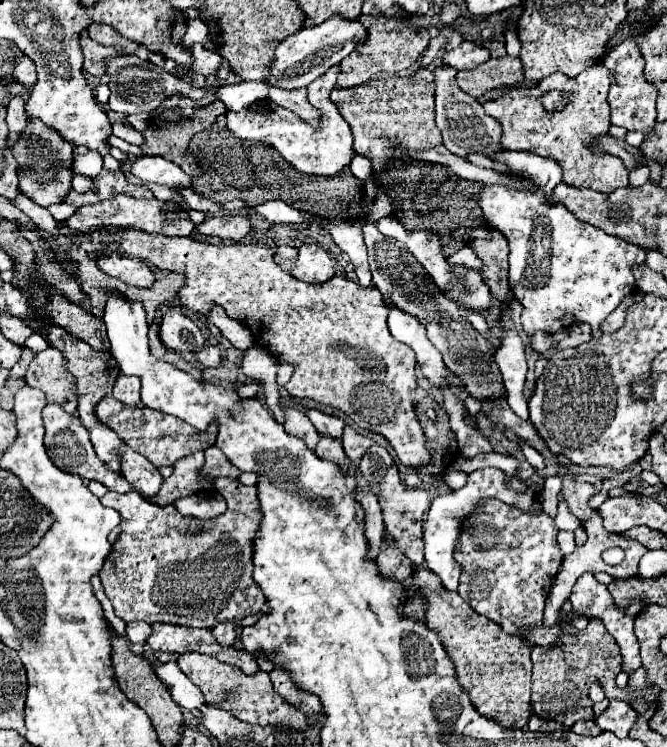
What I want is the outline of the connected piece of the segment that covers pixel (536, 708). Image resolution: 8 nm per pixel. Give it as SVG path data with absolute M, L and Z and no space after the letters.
M592 619L584 631L576 635L568 635L560 631L562 645L554 645L556 649L532 649L532 713L542 719L556 719L566 727L572 727L580 719L588 719L586 713L592 709L592 701L588 697L590 685L596 681L602 685L604 679L616 679L622 671L620 667L620 647L614 637L604 629L602 621Z

